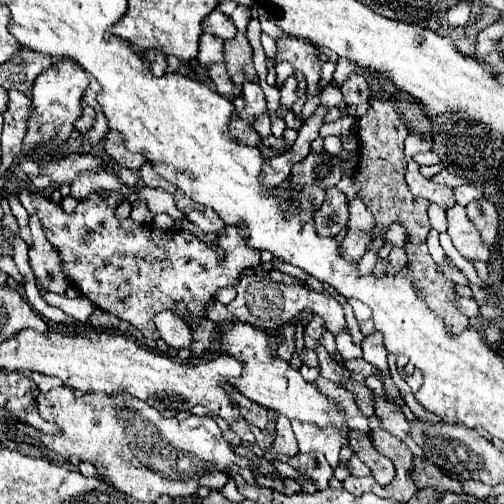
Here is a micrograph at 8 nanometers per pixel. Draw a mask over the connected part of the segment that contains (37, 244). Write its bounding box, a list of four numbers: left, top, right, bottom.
[29,217,69,295]

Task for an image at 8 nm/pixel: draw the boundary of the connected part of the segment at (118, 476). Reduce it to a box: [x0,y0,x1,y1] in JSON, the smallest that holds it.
[37,387,253,503]

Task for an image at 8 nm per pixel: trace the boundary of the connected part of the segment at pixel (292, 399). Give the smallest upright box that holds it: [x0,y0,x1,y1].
[219,321,349,433]

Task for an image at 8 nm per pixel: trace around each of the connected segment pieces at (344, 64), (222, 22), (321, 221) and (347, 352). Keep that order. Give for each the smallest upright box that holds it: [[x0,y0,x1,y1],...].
[[333,59,359,85],[201,9,237,41],[313,187,349,237],[335,331,362,359]]

